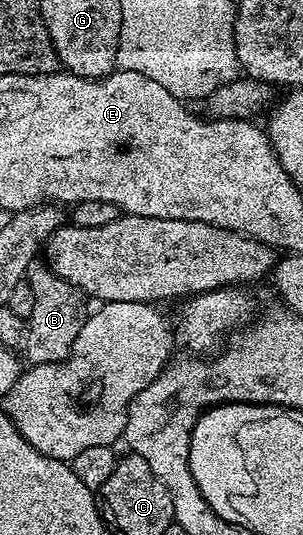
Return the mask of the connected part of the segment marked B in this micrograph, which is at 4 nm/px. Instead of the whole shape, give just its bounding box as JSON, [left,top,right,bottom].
[24,260,88,366]

